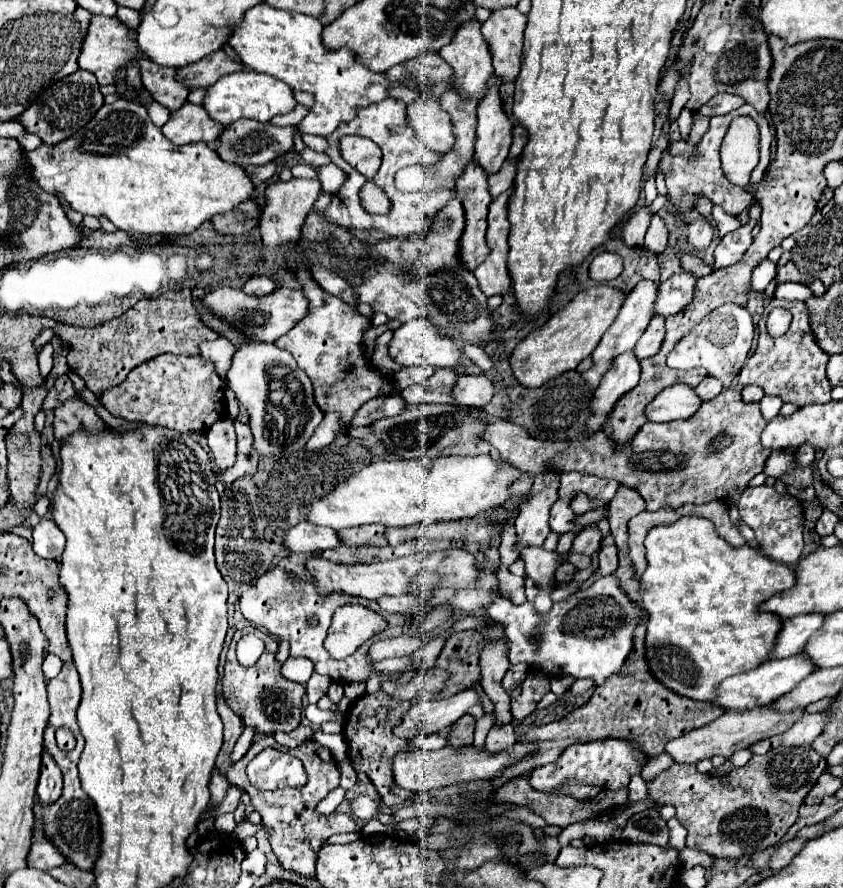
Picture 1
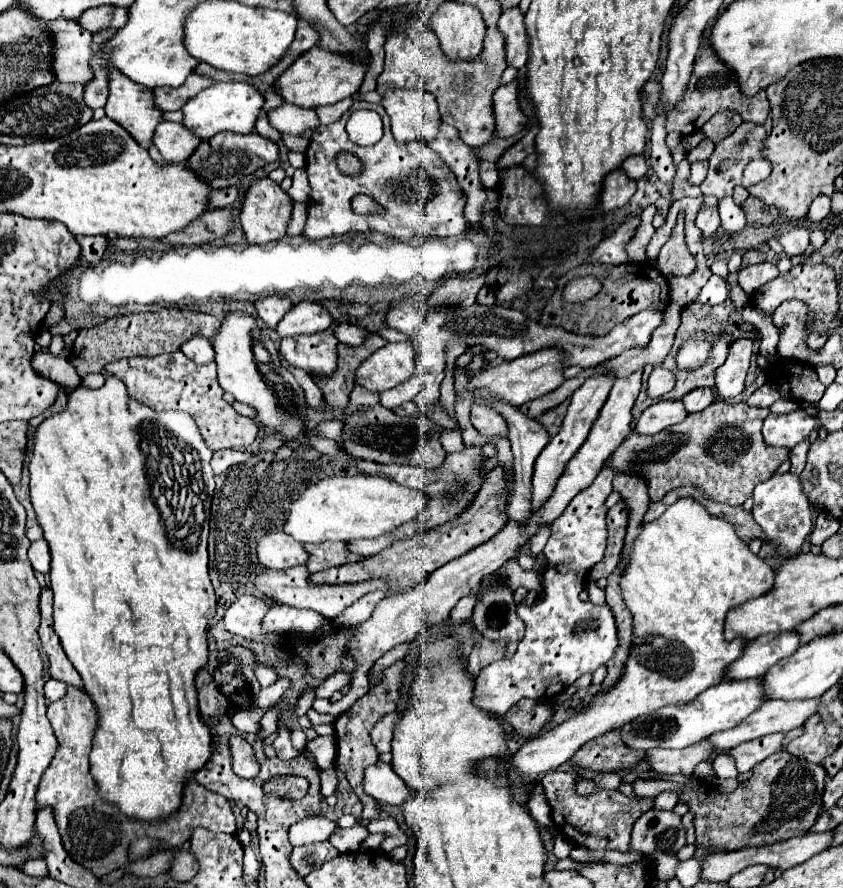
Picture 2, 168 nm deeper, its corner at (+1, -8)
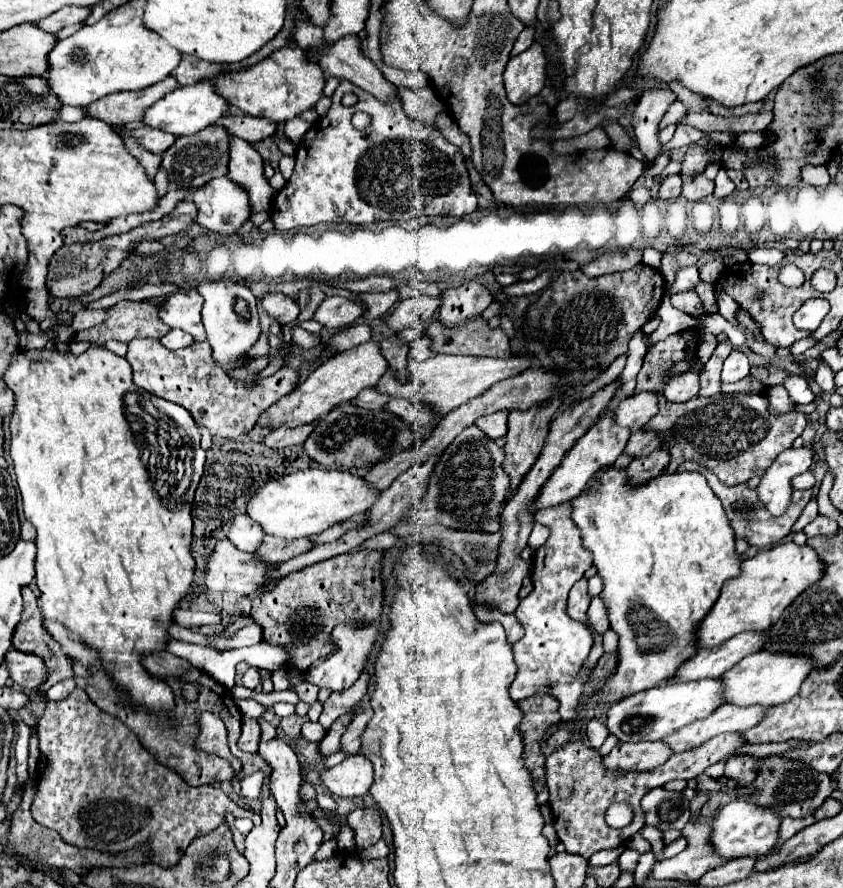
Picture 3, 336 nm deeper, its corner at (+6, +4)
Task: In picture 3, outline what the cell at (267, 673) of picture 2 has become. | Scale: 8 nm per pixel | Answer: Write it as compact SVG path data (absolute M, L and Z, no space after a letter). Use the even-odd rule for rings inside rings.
M249 668L249 670L245 672L245 676L243 676L243 686L255 690L259 684L261 684L261 674L259 674L259 670L257 670L257 668Z

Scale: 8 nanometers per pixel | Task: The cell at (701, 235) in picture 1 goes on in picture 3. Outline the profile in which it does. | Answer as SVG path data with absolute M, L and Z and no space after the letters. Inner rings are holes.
M703 174L689 180L689 182L683 182L683 198L691 200L691 202L697 202L697 200L703 200L707 196L713 194L713 180L707 180Z

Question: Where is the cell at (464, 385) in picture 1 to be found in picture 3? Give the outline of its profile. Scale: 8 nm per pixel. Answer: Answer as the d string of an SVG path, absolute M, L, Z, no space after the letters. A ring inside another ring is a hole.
M499 410L499 412L493 412L489 416L483 416L483 418L477 418L475 420L475 426L481 428L487 436L491 438L499 438L499 436L505 436L507 434L507 410Z

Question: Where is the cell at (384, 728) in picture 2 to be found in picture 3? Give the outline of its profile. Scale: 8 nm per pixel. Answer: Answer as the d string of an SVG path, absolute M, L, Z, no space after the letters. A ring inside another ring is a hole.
M365 708L361 710L353 722L349 724L347 732L343 734L343 744L341 744L341 750L343 752L349 752L349 754L357 754L359 752L359 746L361 746L361 736L363 736L363 730L367 728L367 722L373 718L373 708Z

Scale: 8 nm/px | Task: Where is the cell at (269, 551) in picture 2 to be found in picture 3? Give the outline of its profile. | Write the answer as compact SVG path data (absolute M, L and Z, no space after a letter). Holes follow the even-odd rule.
M237 514L227 536L239 550L243 552L257 552L259 546L263 544L265 530L261 524L251 520L247 514Z

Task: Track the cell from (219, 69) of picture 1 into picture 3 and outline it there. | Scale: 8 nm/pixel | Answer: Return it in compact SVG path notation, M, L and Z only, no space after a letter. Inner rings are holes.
M167 76L159 84L153 84L151 88L143 88L139 92L115 92L111 96L95 100L93 104L87 106L87 110L89 116L107 120L113 126L125 122L137 122L143 118L147 108L151 108L157 100L161 100L167 92L175 88L179 88L177 78Z

